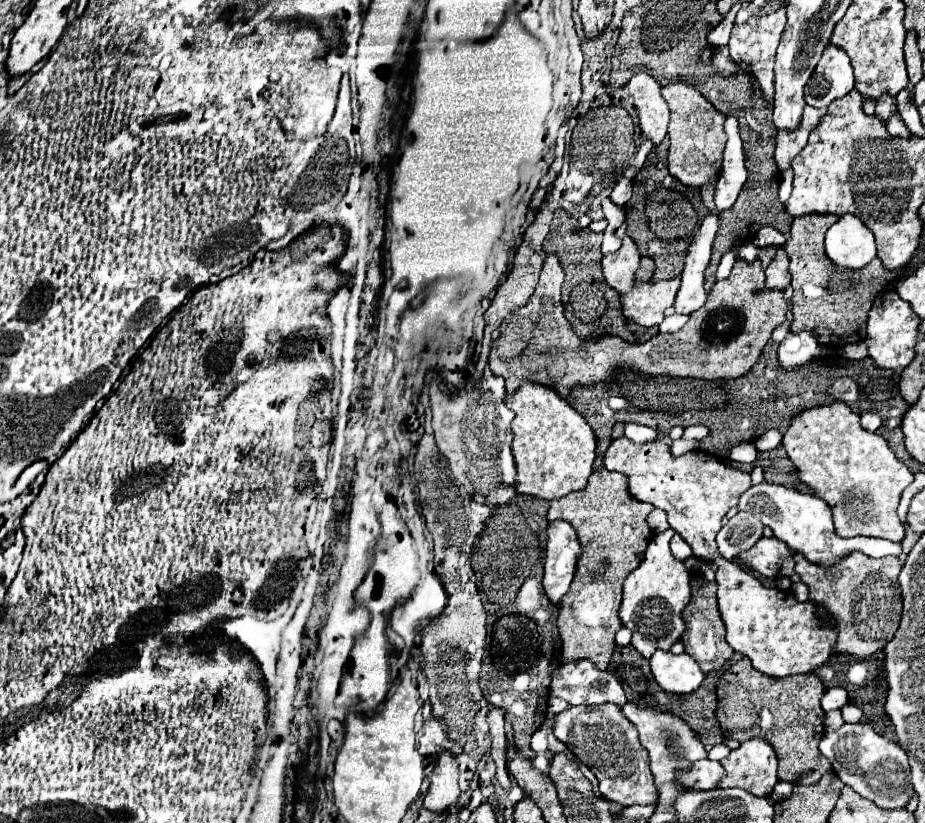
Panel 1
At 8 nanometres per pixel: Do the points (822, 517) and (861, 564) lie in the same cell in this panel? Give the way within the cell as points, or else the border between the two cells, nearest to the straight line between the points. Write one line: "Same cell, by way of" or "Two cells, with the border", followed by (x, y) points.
Two cells, with the border (828, 567), (833, 567), (844, 556), (850, 555), (855, 551), (863, 552), (874, 558), (883, 558), (887, 555)

